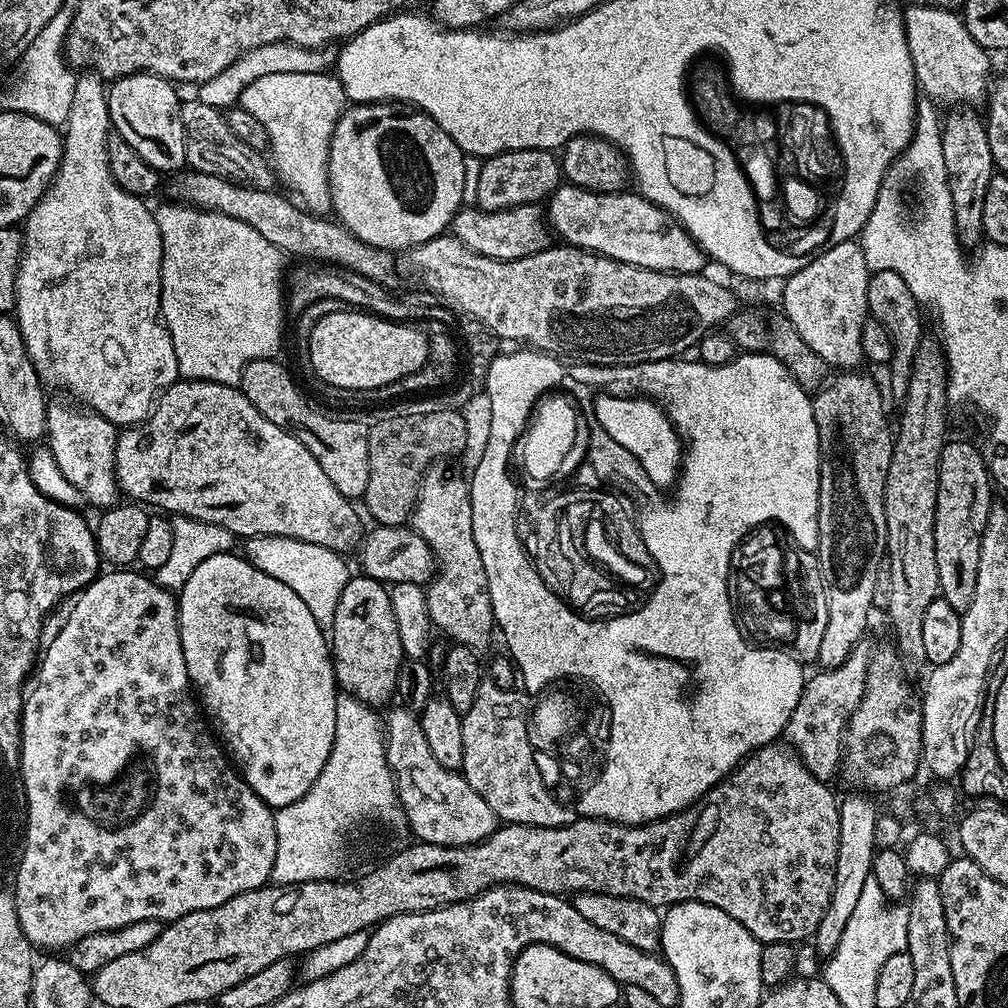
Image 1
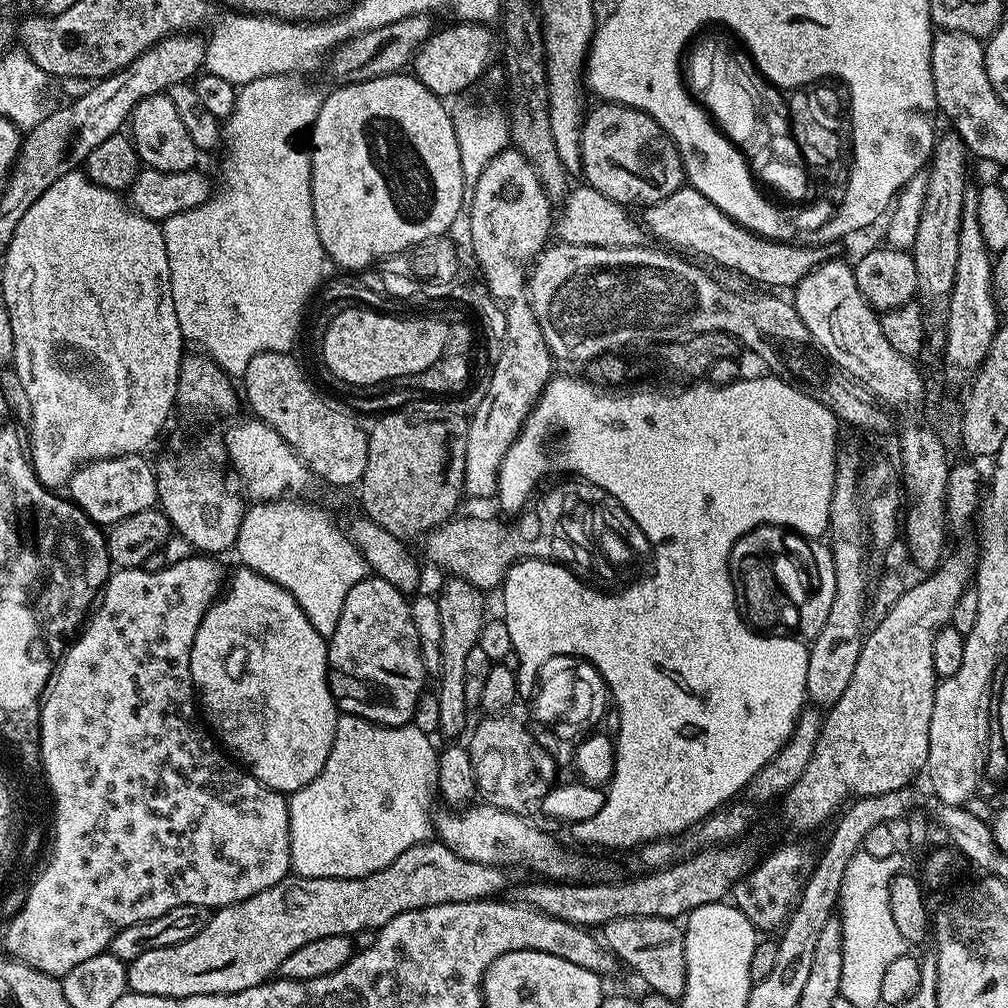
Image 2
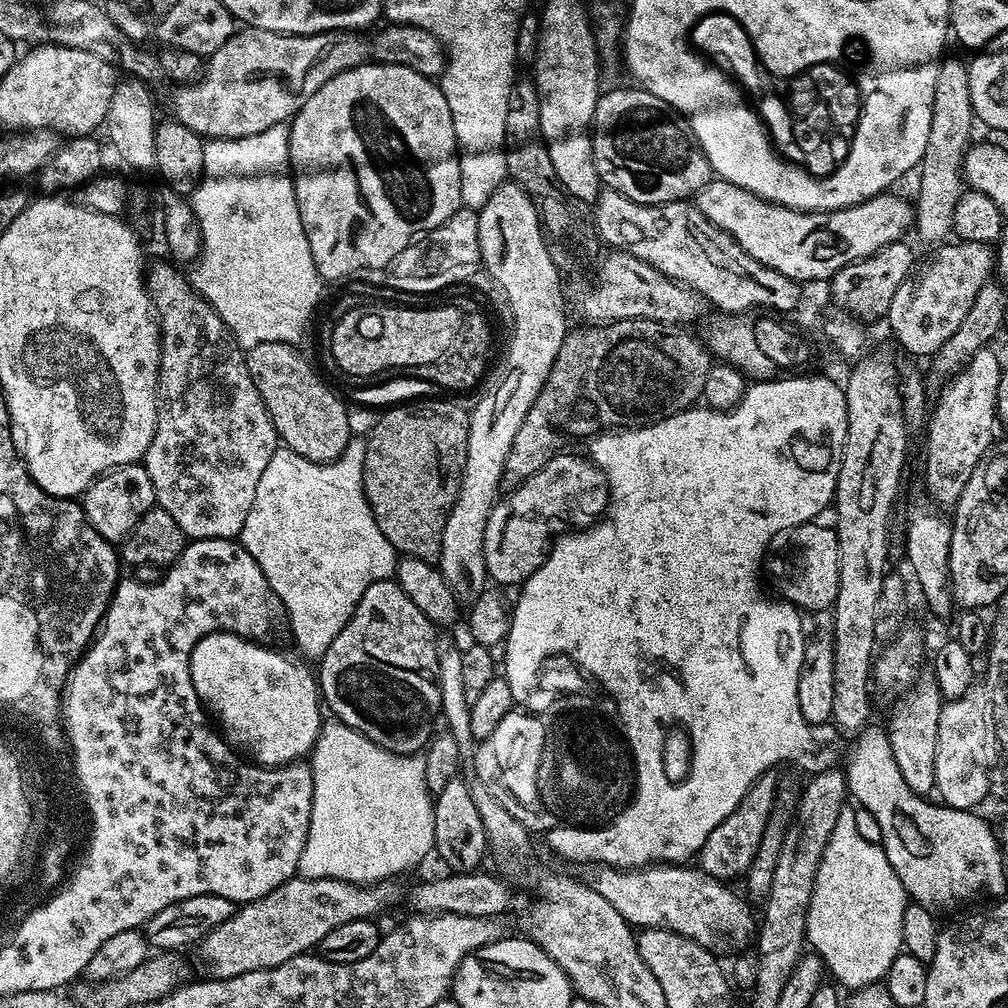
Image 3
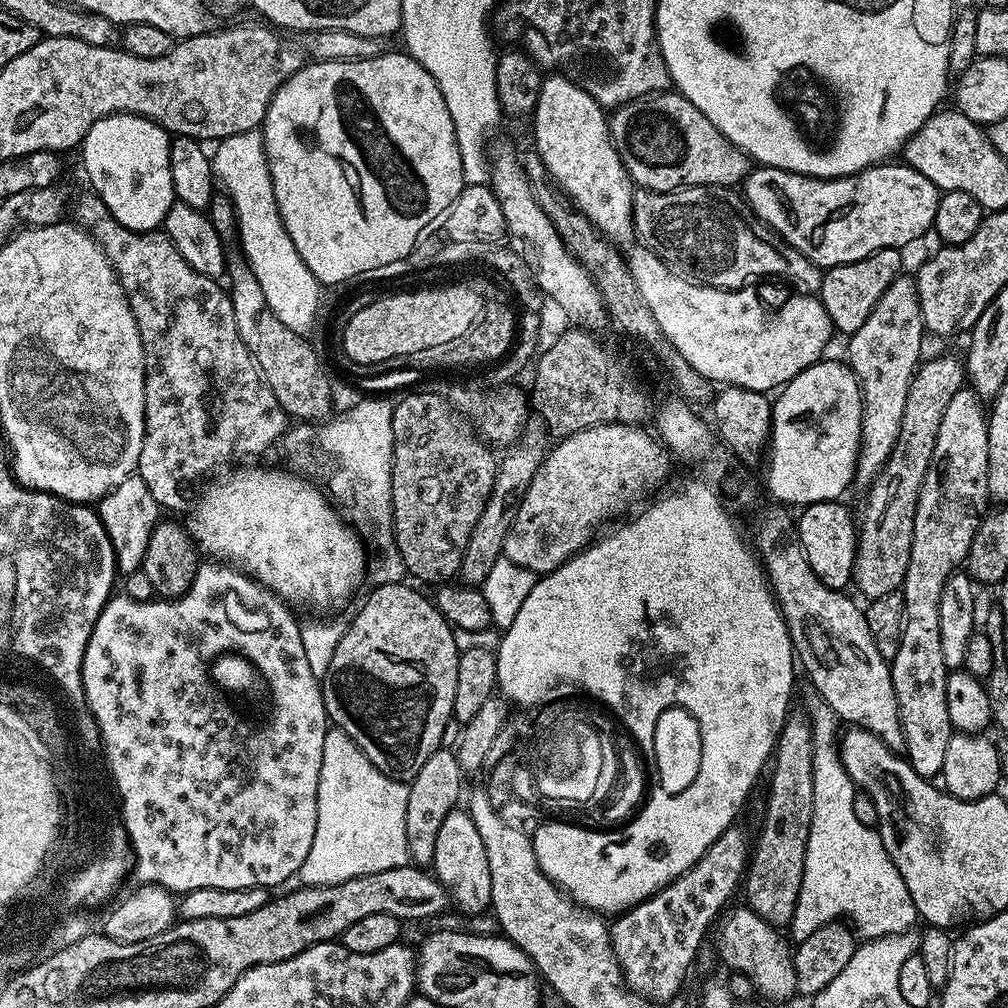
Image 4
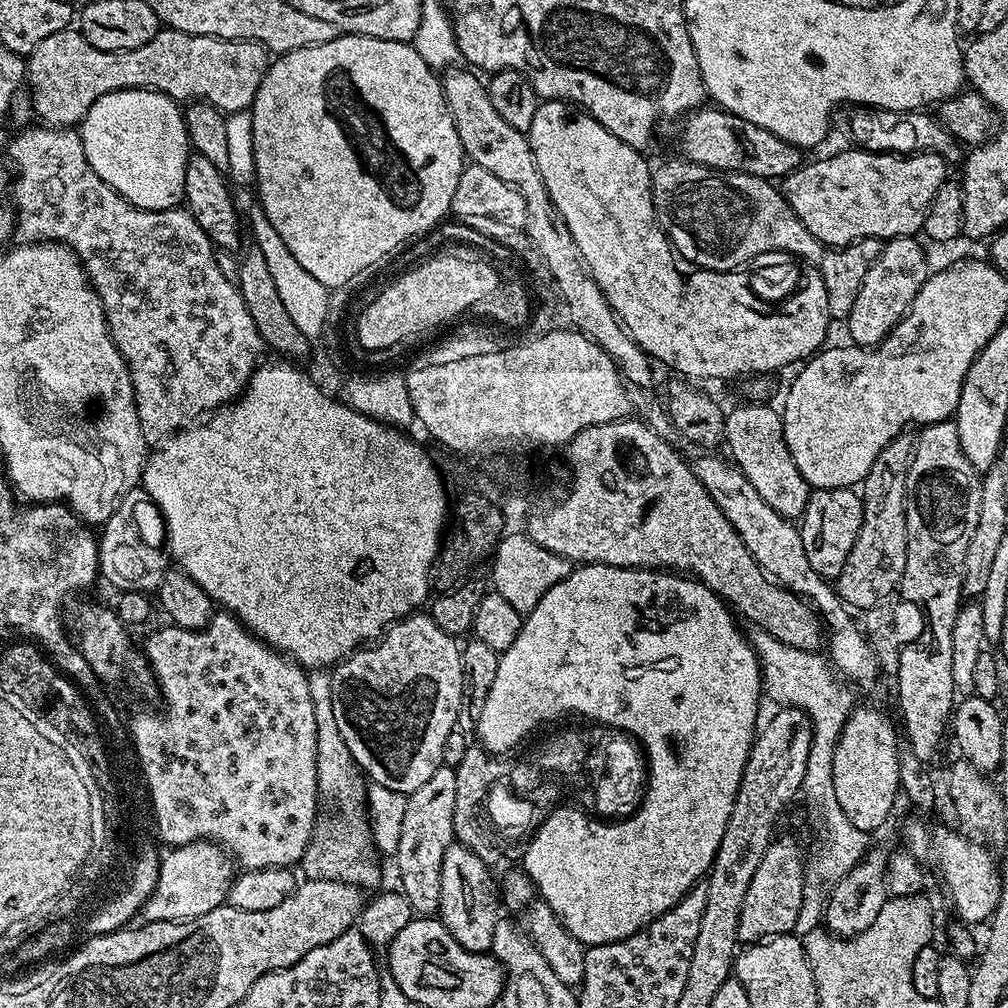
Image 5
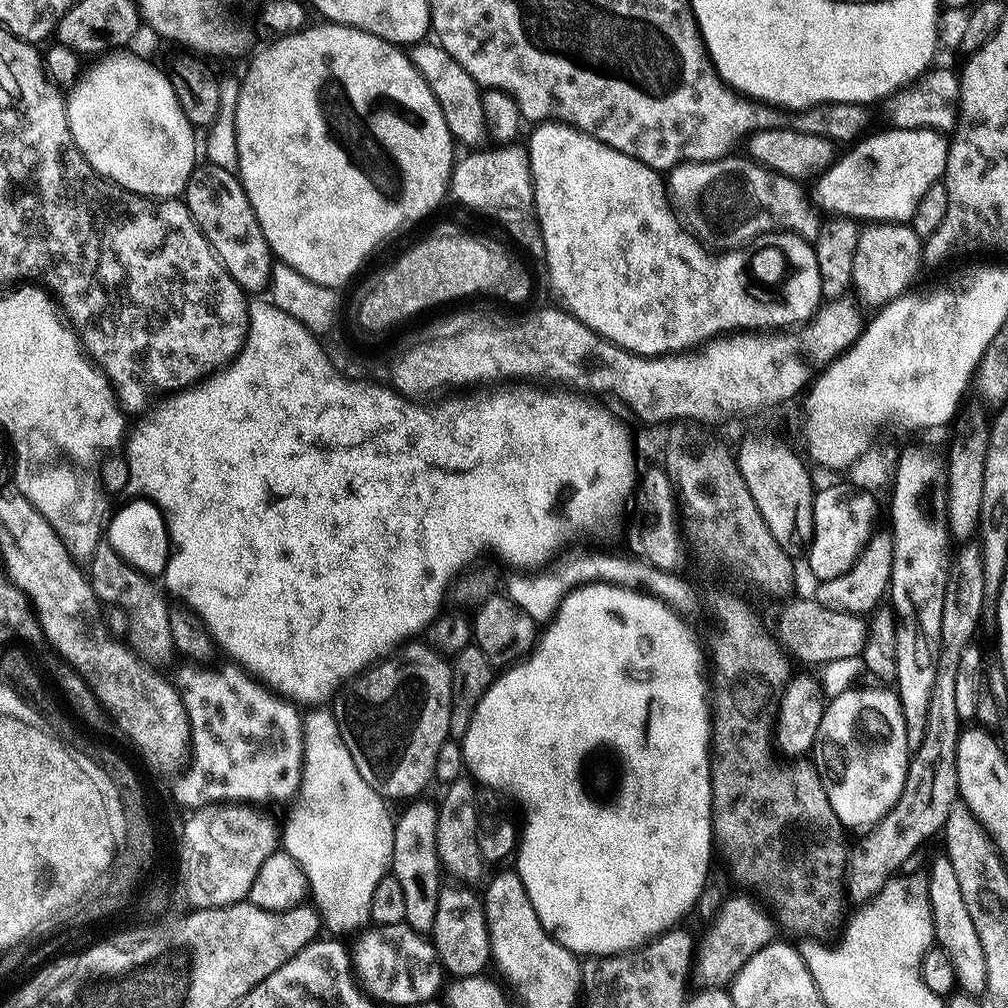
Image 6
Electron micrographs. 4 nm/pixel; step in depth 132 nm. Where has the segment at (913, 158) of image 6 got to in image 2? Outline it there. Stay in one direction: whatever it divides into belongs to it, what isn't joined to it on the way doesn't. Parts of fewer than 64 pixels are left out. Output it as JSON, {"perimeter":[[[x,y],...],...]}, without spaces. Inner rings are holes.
{"perimeter":[[[691,186],[679,188],[657,204],[647,205],[643,212],[643,227],[651,239],[652,236],[656,239],[653,241],[684,254],[697,252],[732,272],[741,272],[748,280],[757,280],[760,283],[757,285],[760,286],[794,286],[811,268],[823,264],[826,259],[826,253],[816,248],[820,246],[801,246],[796,242],[768,240],[764,236],[756,235],[749,228],[740,227],[725,212],[718,210],[714,202],[707,200],[698,189]]]}

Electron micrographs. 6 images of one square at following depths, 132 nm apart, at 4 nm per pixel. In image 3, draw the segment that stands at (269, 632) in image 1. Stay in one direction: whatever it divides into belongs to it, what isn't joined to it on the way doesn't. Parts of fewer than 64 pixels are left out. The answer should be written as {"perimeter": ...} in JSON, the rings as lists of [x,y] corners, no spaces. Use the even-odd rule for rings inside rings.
{"perimeter":[[[212,632],[194,646],[190,678],[200,703],[241,757],[263,768],[281,768],[311,753],[322,723],[322,697],[317,673],[303,659],[268,647],[232,632]]]}

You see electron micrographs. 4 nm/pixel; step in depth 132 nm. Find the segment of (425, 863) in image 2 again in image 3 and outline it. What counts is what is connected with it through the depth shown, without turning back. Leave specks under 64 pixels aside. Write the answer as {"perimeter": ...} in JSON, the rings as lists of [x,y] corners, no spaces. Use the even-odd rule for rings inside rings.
{"perimeter":[[[299,874],[282,882],[270,894],[257,900],[250,900],[239,905],[236,913],[222,926],[209,932],[199,941],[200,956],[208,967],[207,975],[214,980],[229,980],[238,974],[250,974],[254,970],[266,970],[274,966],[282,966],[282,962],[290,962],[290,958],[311,953],[330,934],[330,930],[338,930],[338,926],[346,926],[346,922],[370,920],[379,917],[379,912],[387,910],[391,904],[401,903],[402,892],[395,879],[382,880],[379,884],[351,884],[345,880],[327,880],[326,878],[310,878]]]}

